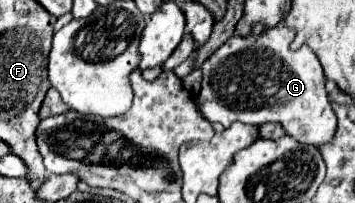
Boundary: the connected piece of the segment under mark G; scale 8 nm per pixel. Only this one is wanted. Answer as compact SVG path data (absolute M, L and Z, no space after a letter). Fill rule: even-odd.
M276 25L260 37L232 37L232 43L224 43L202 63L202 89L196 99L200 113L224 127L230 127L234 121L250 125L276 121L296 141L316 147L332 141L336 135L336 115L328 101L324 71L308 47L290 51L294 35L292 29Z

